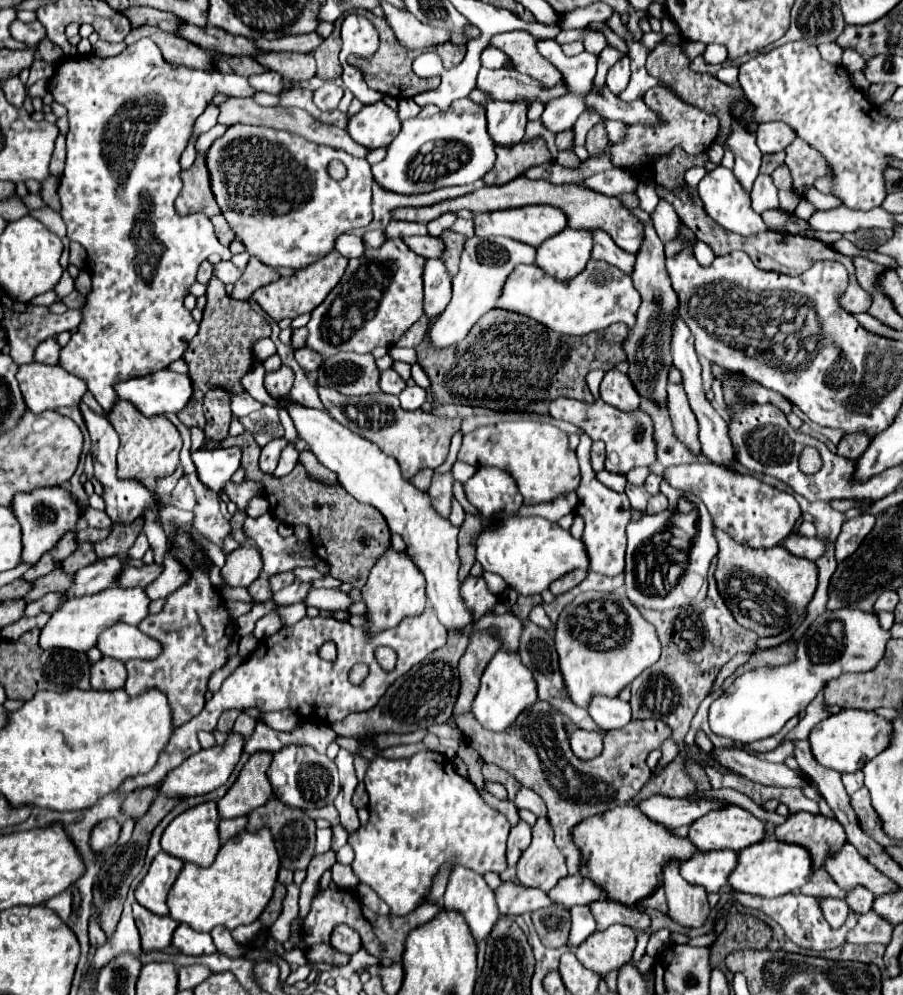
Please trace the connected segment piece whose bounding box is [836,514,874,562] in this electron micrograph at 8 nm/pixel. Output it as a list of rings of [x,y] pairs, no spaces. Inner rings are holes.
[[[860,514],[860,516],[848,520],[842,526],[840,536],[836,538],[836,560],[842,562],[850,554],[854,554],[856,548],[866,538],[866,534],[872,530],[872,526],[874,526],[874,516],[872,514]]]

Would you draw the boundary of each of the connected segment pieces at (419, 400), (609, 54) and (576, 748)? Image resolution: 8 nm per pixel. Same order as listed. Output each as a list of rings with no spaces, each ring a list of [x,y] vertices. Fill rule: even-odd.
[[[408,386],[398,398],[400,398],[400,406],[404,410],[416,410],[426,402],[426,390],[420,386],[412,386],[412,388]]]
[[[606,46],[600,56],[598,56],[597,74],[594,78],[594,86],[596,90],[600,90],[606,84],[606,72],[610,70],[612,64],[618,62],[618,58],[622,58],[624,54],[618,50],[612,50],[610,46]]]
[[[574,730],[570,734],[570,746],[572,752],[582,760],[592,760],[602,752],[604,736],[598,732],[586,732],[586,730]]]

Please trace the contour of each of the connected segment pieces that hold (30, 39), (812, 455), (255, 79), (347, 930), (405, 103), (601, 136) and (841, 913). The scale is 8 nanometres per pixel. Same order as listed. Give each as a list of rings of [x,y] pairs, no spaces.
[[[14,20],[10,24],[10,34],[14,40],[20,40],[20,42],[26,42],[28,46],[36,46],[44,36],[46,36],[46,30],[42,30],[42,24],[40,22],[20,22],[20,20]]]
[[[808,446],[802,451],[798,464],[804,474],[816,474],[822,468],[822,459],[817,449]]]
[[[264,70],[262,74],[254,74],[248,78],[250,84],[260,90],[260,92],[268,92],[268,94],[280,94],[284,92],[284,84],[282,84],[282,76],[278,72],[272,70]]]
[[[336,926],[332,932],[332,940],[330,944],[344,954],[356,954],[360,950],[360,934],[354,932],[350,926]]]
[[[402,98],[400,100],[400,106],[398,106],[398,116],[400,116],[400,120],[406,120],[410,116],[418,116],[420,110],[422,108],[412,98]]]
[[[600,122],[588,132],[588,136],[586,136],[586,150],[590,152],[590,156],[602,156],[604,150],[606,150],[606,144],[608,144],[606,132],[604,132],[604,126]]]
[[[820,898],[820,910],[832,928],[842,926],[848,916],[848,904],[840,898]]]

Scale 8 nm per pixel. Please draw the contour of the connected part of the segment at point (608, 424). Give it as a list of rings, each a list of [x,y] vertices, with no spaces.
[[[556,398],[550,404],[550,416],[558,420],[566,420],[582,428],[592,440],[602,440],[606,444],[606,470],[626,474],[636,466],[650,466],[656,460],[656,442],[652,438],[652,420],[648,414],[636,410],[634,414],[622,414],[622,410],[614,410],[610,404],[600,398],[592,404],[574,400],[574,398]]]

